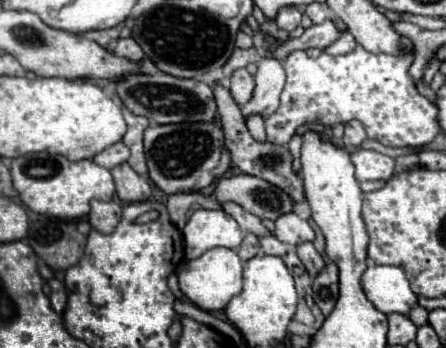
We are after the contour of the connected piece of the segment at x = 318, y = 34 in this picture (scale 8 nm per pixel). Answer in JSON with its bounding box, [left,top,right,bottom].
[272,20,342,60]

